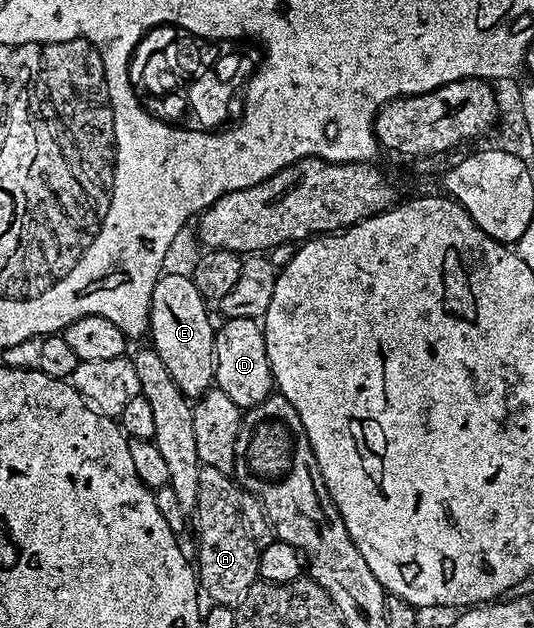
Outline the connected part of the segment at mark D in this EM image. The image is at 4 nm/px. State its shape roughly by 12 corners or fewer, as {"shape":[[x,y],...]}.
{"shape":[[226,320],[214,378],[243,410],[276,388],[263,325]]}

